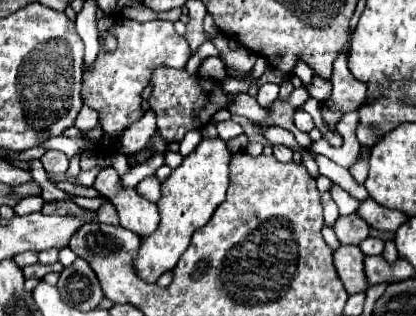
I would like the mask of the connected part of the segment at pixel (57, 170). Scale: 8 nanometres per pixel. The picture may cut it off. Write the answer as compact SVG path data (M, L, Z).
M47 150L41 156L41 162L49 174L63 174L69 166L69 159L59 150Z

